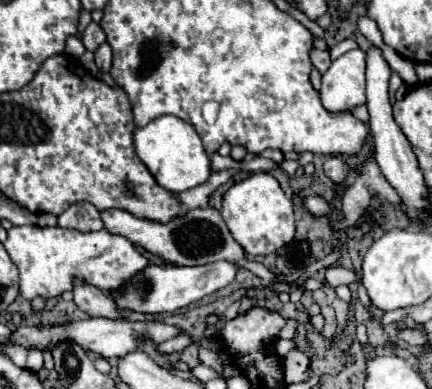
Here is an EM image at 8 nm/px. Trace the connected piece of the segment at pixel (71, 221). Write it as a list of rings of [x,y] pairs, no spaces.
[[[74,203],[58,217],[58,225],[64,229],[76,229],[82,233],[100,231],[102,229],[100,211],[92,203]]]

